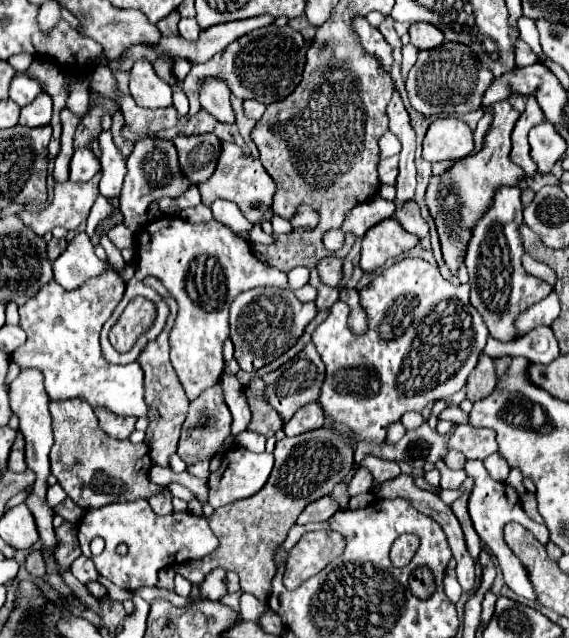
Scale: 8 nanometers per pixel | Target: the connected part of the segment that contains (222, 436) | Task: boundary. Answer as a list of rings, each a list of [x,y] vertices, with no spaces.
[[[214,385],[208,387],[200,393],[198,399],[194,399],[190,403],[188,409],[188,417],[182,425],[182,437],[178,443],[178,455],[186,465],[194,465],[200,461],[208,461],[216,455],[216,451],[220,449],[220,445],[226,441],[226,437],[230,435],[230,423],[232,423],[232,415],[224,403],[224,395],[222,395],[222,387]]]

